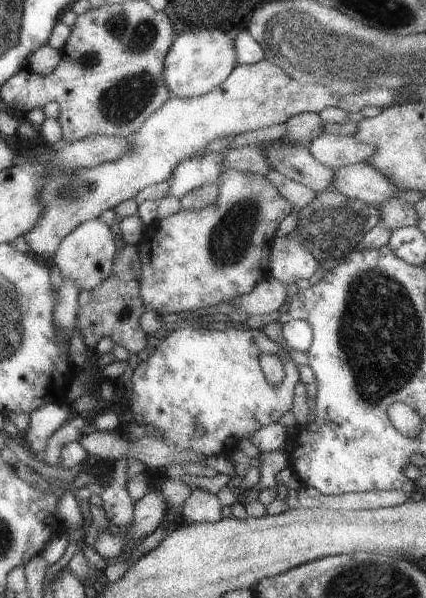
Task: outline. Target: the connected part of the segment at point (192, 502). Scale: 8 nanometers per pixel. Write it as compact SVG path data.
M199 488L192 489L182 506L181 513L192 524L214 523L223 518L216 496Z

